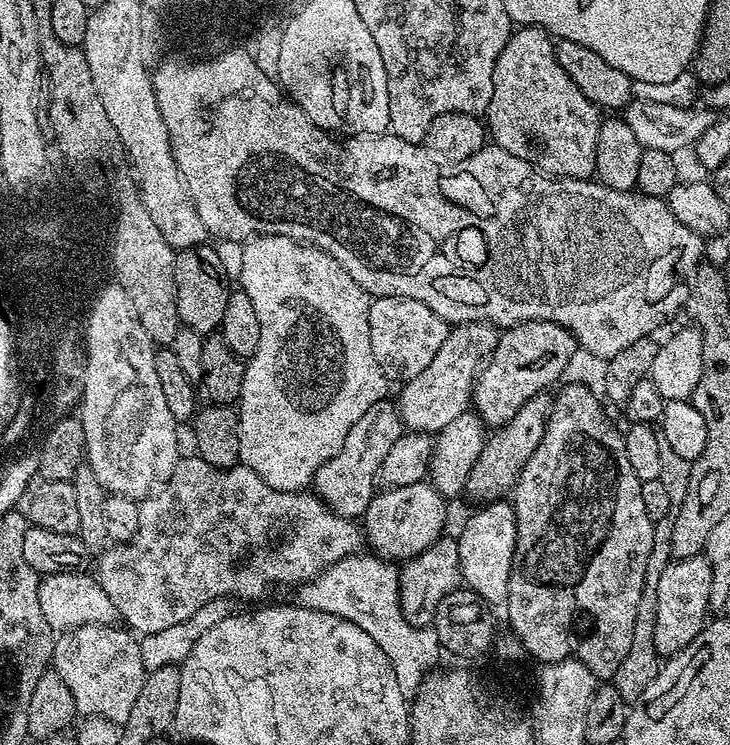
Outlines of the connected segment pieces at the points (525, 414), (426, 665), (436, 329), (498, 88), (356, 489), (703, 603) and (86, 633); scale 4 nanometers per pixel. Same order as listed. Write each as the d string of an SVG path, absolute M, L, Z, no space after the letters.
M547 391L534 394L526 406L518 409L518 414L510 418L510 422L499 425L496 432L487 437L482 454L470 470L466 478L464 492L477 496L480 502L496 502L507 497L516 487L516 479L522 474L526 462L538 450L538 442L542 442L542 434L546 434L546 422L550 418L553 397Z
M352 553L325 568L317 579L304 581L295 589L295 599L301 608L334 614L359 624L366 634L370 634L370 638L374 638L374 642L378 642L378 646L382 646L382 654L390 658L394 678L398 678L402 694L411 698L420 689L426 673L437 667L436 659L442 656L438 634L431 626L416 628L406 622L406 614L402 614L400 605L399 569L379 557L364 555Z
M378 296L370 303L370 350L374 350L374 358L378 358L378 366L389 381L418 378L434 362L434 354L442 350L449 331L448 321L438 318L430 306L409 296Z
M517 27L494 66L494 94L490 94L490 106L486 113L486 128L491 143L514 154L514 158L522 158L526 163L533 164L553 178L586 180L596 171L596 147L601 119L601 109L591 104L574 78L570 78L570 74L558 66L553 37L542 28Z
M391 399L379 400L354 426L350 426L350 434L346 434L346 442L322 466L318 466L316 475L312 477L311 487L337 516L349 518L363 517L366 506L370 506L373 496L378 491L377 476L379 467L385 461L386 454L392 449L402 435L400 409Z
M701 554L691 556L685 560L673 559L662 570L662 575L658 577L658 614L654 618L654 646L662 658L678 655L698 634L703 630L706 621L710 616L710 588L712 582L712 567L707 555Z
M87 624L59 633L52 646L51 667L70 686L77 713L81 717L101 716L123 726L134 709L145 679L140 640L127 627L110 624Z

